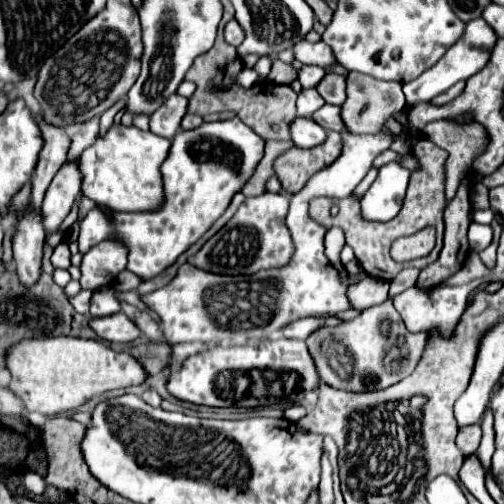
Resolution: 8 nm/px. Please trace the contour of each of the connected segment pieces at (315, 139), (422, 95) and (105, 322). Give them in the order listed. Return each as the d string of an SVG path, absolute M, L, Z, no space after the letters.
M298 117L292 123L292 141L300 149L310 149L326 141L326 131L318 123L314 123L314 119Z
M474 19L466 25L466 31L464 35L458 39L458 43L454 43L446 55L430 69L426 69L418 79L410 81L410 83L404 83L404 95L406 95L406 105L414 107L418 103L424 103L424 101L432 101L436 95L444 93L446 89L450 89L454 83L458 81L466 81L468 77L472 77L476 71L480 71L486 61L490 59L490 53L492 53L492 47L496 43L496 33L494 29L484 21L484 19Z
M124 313L90 319L90 327L98 333L98 337L102 337L110 343L112 341L130 343L142 335L142 331L138 331L138 325L132 319L128 319Z

